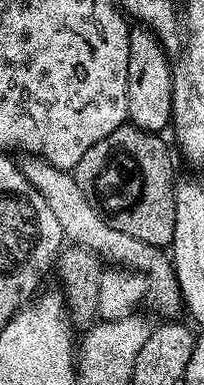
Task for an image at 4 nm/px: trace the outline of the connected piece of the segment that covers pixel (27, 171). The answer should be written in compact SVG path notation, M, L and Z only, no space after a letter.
M27 155L26 161L21 161L23 175L44 196L48 205L59 219L65 232L65 239L71 245L86 248L95 252L107 265L119 268L132 268L143 272L148 278L148 296L154 299L154 308L163 312L163 317L174 318L183 307L182 290L178 279L174 276L174 265L171 257L163 249L152 246L148 242L140 242L140 238L132 238L132 234L124 234L124 230L116 230L111 226L105 215L101 216L92 205L86 201L87 193L74 181L73 175L67 169L52 166L41 156Z

